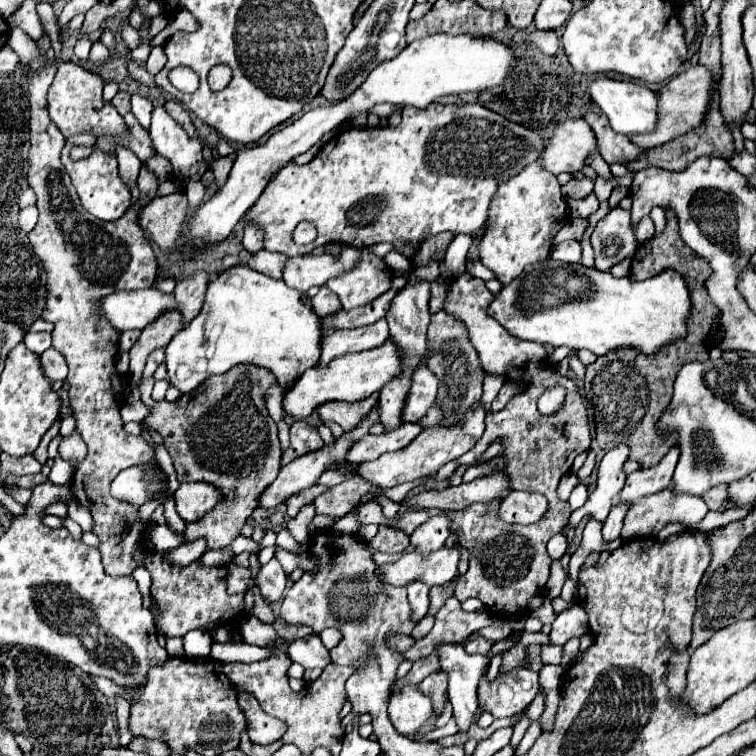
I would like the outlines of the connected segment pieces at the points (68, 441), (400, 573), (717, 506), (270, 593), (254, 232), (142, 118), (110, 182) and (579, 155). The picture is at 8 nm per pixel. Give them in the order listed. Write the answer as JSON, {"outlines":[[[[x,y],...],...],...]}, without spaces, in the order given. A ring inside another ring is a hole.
{"outlines":[[[[74,431],[68,437],[62,437],[60,443],[60,457],[66,461],[80,461],[86,455],[86,445],[82,441],[82,437],[78,435],[78,431]]],[[[446,547],[438,549],[436,553],[428,553],[428,557],[420,557],[420,553],[406,553],[394,563],[378,565],[376,573],[380,573],[384,583],[394,587],[424,581],[432,589],[434,585],[444,585],[454,577],[458,559],[458,551]]],[[[728,485],[712,487],[708,493],[702,493],[702,499],[710,511],[722,511],[722,509],[734,507],[734,503],[728,497]]],[[[274,557],[270,563],[266,563],[260,573],[256,575],[256,585],[260,587],[262,595],[268,597],[272,603],[280,601],[284,595],[284,587],[286,587],[286,575],[282,565],[278,563],[278,559]]],[[[246,227],[244,229],[244,239],[242,239],[242,245],[244,245],[244,249],[248,251],[248,253],[258,253],[258,251],[262,251],[264,247],[262,247],[262,239],[264,239],[264,233],[260,231],[260,229],[256,229],[256,227]]],[[[132,95],[132,113],[142,123],[142,127],[147,130],[150,127],[150,113],[152,113],[152,109],[154,109],[154,105],[146,97]]],[[[82,133],[80,137],[68,137],[66,139],[66,145],[62,149],[62,163],[64,163],[64,169],[66,173],[70,175],[76,191],[78,191],[78,197],[82,201],[82,207],[98,217],[100,221],[116,221],[124,215],[124,211],[128,209],[130,205],[130,187],[120,179],[120,173],[118,173],[118,161],[112,153],[104,153],[100,149],[94,149],[92,155],[88,159],[82,159],[82,161],[72,161],[70,159],[70,149],[72,145],[86,145],[86,147],[94,147],[96,145],[96,137],[88,135],[88,133]]],[[[582,117],[560,123],[548,139],[538,163],[550,173],[580,173],[586,155],[596,151],[596,137]]]]}

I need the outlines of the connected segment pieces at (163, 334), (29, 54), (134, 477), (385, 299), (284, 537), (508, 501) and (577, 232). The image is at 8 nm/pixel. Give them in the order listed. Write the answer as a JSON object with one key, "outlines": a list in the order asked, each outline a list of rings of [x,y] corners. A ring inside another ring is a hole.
{"outlines":[[[[166,313],[158,317],[154,323],[142,329],[142,335],[138,337],[136,345],[130,349],[130,371],[128,371],[128,381],[138,383],[146,365],[146,357],[156,349],[156,347],[166,347],[168,341],[184,329],[184,317],[180,313]]],[[[20,29],[10,31],[8,45],[18,53],[22,65],[26,65],[26,63],[36,55],[36,51],[38,51],[38,49],[36,49],[36,43],[34,43],[24,31],[20,31]]],[[[134,467],[134,469],[126,469],[122,471],[110,487],[110,493],[116,499],[124,499],[132,505],[142,505],[148,501],[148,483],[142,479],[144,471]]],[[[390,289],[388,293],[384,293],[380,299],[360,307],[360,309],[350,309],[350,311],[338,311],[336,315],[328,315],[322,325],[324,329],[326,327],[334,327],[334,329],[354,329],[354,327],[364,327],[364,325],[370,325],[378,319],[382,319],[390,307],[390,301],[394,299],[394,295],[398,293],[400,289]]],[[[280,529],[280,531],[278,531],[276,545],[284,547],[284,549],[288,549],[288,551],[296,553],[296,555],[306,555],[306,551],[300,551],[300,549],[298,549],[298,543],[294,541],[294,537],[292,537],[292,533],[290,533],[288,529]]],[[[512,491],[500,505],[500,517],[508,523],[530,525],[540,521],[548,511],[548,499],[542,493]]],[[[570,219],[568,227],[564,225],[564,227],[558,231],[558,235],[556,235],[554,243],[568,241],[568,239],[582,241],[582,235],[584,235],[584,231],[586,231],[586,229],[588,229],[588,219]]]]}

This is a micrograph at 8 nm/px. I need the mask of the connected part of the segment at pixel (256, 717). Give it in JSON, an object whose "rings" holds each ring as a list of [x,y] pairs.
{"rings":[[[238,693],[238,703],[246,715],[252,743],[274,743],[286,733],[286,725],[280,719],[266,715],[250,693]]]}

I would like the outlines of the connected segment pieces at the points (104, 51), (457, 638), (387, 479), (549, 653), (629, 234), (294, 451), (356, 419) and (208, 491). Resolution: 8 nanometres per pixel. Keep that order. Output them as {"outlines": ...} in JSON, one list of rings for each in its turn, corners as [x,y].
{"outlines":[[[[94,41],[92,43],[92,49],[90,49],[90,61],[92,63],[102,63],[106,57],[110,55],[110,51],[108,51],[108,47],[102,43],[102,41]]],[[[452,595],[436,613],[436,623],[432,631],[416,641],[408,651],[402,653],[404,661],[418,661],[428,657],[440,643],[464,643],[474,631],[490,625],[494,621],[492,613],[466,613],[460,609],[460,601]]],[[[480,403],[474,411],[466,413],[466,417],[460,425],[456,425],[452,429],[446,429],[440,425],[434,429],[424,429],[408,447],[394,451],[394,453],[384,453],[376,461],[357,464],[352,475],[362,477],[364,481],[368,481],[370,485],[376,485],[376,487],[394,487],[394,485],[400,485],[406,481],[414,481],[422,475],[434,475],[442,465],[458,459],[462,453],[472,449],[472,445],[476,445],[476,441],[484,433],[484,417],[486,417],[486,411]]],[[[546,645],[546,647],[540,649],[540,661],[542,661],[542,665],[546,665],[546,663],[560,665],[560,659],[562,659],[562,647],[558,647],[558,645]]],[[[620,207],[612,209],[602,221],[598,221],[590,241],[596,259],[594,269],[610,271],[610,267],[618,265],[624,259],[630,259],[638,247],[630,211],[624,211]]],[[[294,421],[290,427],[290,447],[282,453],[282,465],[306,453],[318,451],[322,447],[324,447],[324,441],[320,439],[316,427],[308,425],[306,421]]],[[[370,395],[364,401],[356,401],[356,403],[344,403],[344,401],[332,401],[326,405],[320,405],[316,411],[320,415],[322,421],[334,421],[338,423],[344,431],[352,431],[354,427],[360,425],[360,421],[364,417],[368,417],[368,413],[376,407],[378,403],[378,395]]],[[[182,483],[174,493],[174,501],[178,515],[184,521],[196,521],[220,501],[220,493],[208,483]]]]}

